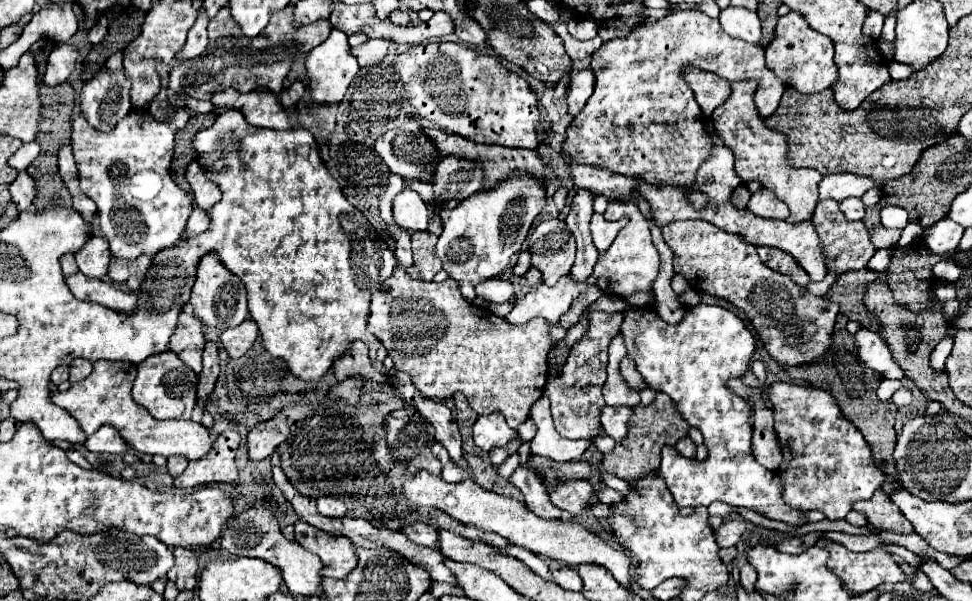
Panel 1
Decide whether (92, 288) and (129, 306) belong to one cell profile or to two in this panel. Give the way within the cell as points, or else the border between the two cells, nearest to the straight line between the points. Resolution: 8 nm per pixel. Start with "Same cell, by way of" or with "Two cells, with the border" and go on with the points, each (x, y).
Same cell, by way of (111, 295)

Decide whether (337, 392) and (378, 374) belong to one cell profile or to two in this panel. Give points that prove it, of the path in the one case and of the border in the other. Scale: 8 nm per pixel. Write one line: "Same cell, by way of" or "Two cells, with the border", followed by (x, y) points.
Two cells, with the border (338, 383), (344, 382), (345, 380), (347, 380), (347, 378), (362, 378), (366, 383)

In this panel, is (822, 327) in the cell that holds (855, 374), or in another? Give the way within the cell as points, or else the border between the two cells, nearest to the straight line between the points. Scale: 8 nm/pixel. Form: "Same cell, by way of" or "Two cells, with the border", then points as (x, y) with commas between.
Two cells, with the border (784, 369), (792, 365), (805, 365), (825, 361), (826, 353), (829, 353), (833, 345), (834, 325), (840, 313)

